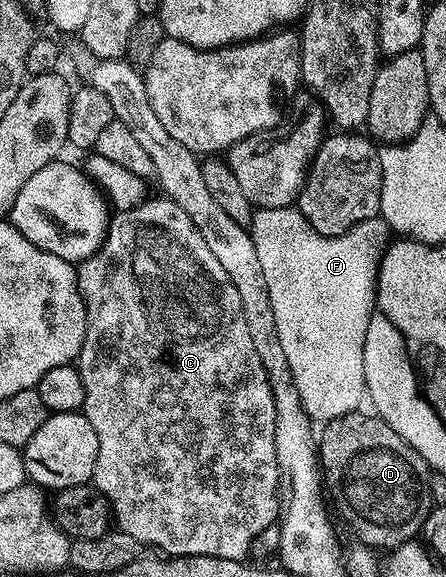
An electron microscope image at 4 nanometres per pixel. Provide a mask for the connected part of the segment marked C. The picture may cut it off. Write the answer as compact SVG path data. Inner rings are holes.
M145 199L132 210L117 212L108 222L108 233L104 237L104 242L100 244L100 250L93 257L88 257L85 261L79 262L78 265L80 294L84 297L84 306L88 312L88 326L86 327L86 335L82 343L82 351L78 358L78 368L82 375L82 387L84 388L84 407L82 412L85 419L90 423L90 427L94 427L94 435L98 435L98 455L94 463L91 484L95 485L98 492L108 500L118 529L134 536L145 547L151 547L153 550L161 549L169 558L214 556L218 559L244 561L247 558L247 553L252 549L252 540L255 537L262 536L271 525L273 528L277 524L278 514L282 509L282 497L278 492L280 488L280 468L278 467L276 444L274 443L274 427L276 426L275 401L278 397L270 387L268 376L266 375L266 367L262 367L262 359L258 359L258 355L254 351L254 342L250 340L250 331L246 327L246 315L242 315L242 299L238 296L238 290L234 288L234 283L230 283L230 275L226 275L226 271L218 264L217 257L210 252L210 247L206 247L206 239L202 239L202 235L198 235L198 227L194 227L194 223L190 223L190 215L186 215L186 211L182 211L182 207L178 207L178 203L167 199L159 200Z

